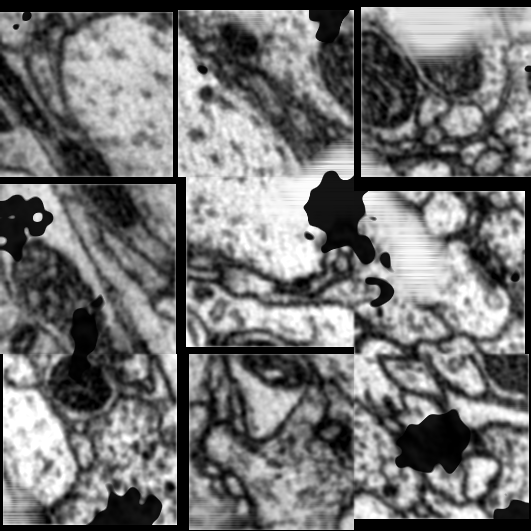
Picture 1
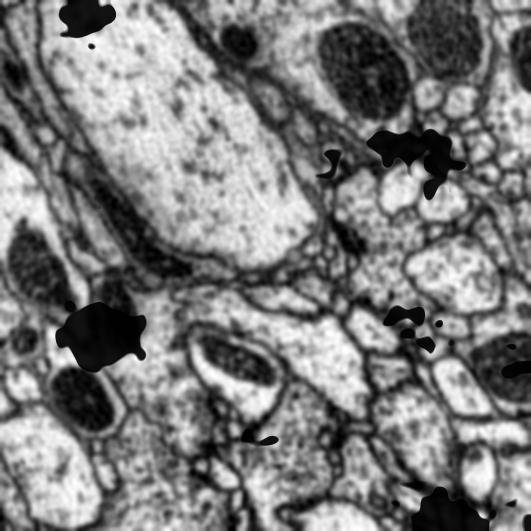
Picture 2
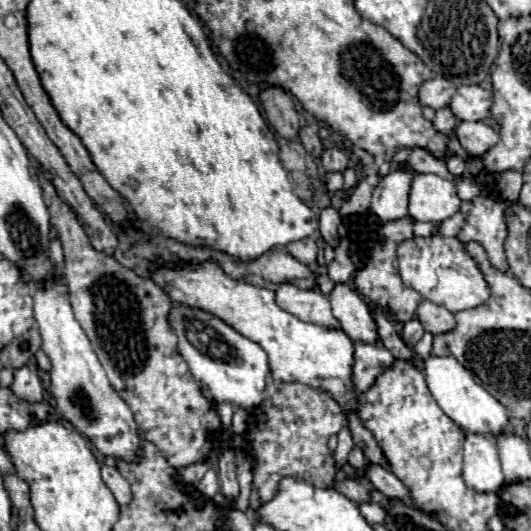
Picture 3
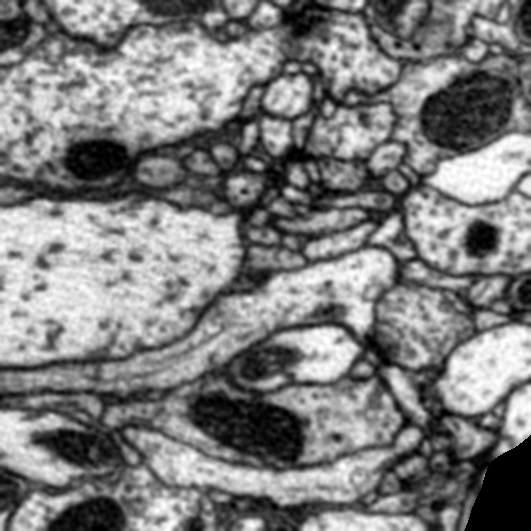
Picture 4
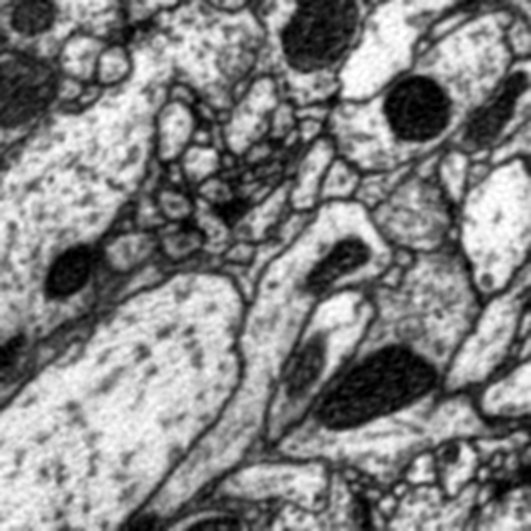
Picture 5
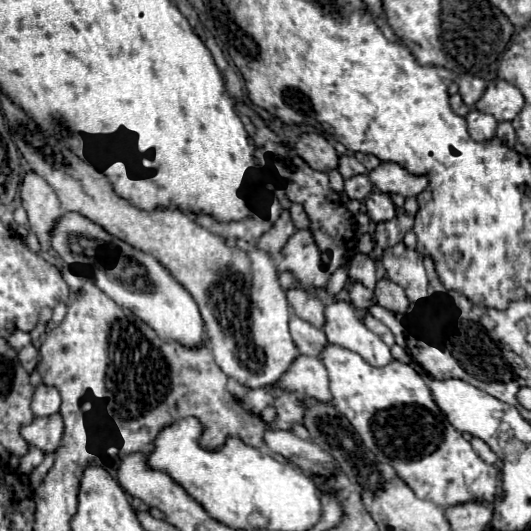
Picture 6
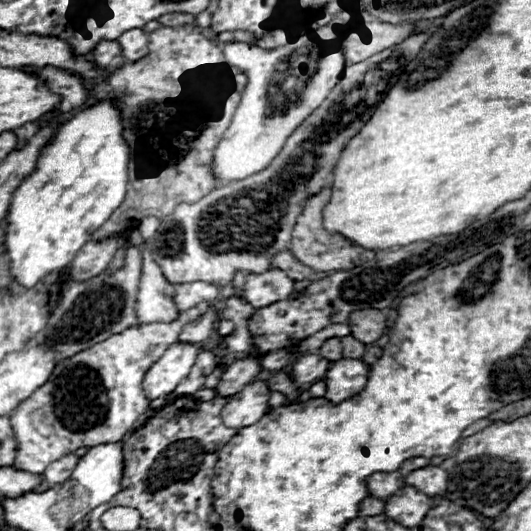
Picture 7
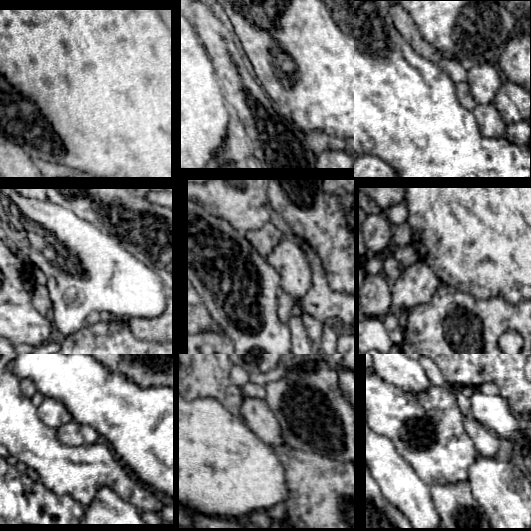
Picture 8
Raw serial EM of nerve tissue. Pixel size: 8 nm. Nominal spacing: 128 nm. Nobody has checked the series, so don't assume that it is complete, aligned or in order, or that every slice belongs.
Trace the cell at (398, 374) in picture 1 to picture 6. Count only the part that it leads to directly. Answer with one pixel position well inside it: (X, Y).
(309, 341)

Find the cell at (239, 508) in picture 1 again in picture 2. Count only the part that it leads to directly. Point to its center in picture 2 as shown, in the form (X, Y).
(238, 498)

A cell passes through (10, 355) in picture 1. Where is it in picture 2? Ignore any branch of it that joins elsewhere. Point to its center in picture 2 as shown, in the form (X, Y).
(22, 386)

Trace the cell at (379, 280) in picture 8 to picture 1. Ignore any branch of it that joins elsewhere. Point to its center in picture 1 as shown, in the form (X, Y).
(464, 348)

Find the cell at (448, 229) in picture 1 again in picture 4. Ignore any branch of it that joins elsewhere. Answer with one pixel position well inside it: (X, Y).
(288, 96)

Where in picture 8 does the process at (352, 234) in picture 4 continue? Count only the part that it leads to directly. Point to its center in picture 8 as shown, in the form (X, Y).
(393, 366)

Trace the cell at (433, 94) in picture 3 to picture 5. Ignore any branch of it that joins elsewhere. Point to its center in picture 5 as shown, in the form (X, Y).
(70, 88)

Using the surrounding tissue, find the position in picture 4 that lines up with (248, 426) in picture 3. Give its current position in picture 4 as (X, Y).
(393, 365)

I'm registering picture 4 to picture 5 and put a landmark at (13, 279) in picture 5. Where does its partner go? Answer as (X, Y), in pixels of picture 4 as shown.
(75, 123)

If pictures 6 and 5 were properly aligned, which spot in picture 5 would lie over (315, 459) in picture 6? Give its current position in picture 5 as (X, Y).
(452, 190)

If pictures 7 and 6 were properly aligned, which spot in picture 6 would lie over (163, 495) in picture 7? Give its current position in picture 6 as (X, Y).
(496, 356)

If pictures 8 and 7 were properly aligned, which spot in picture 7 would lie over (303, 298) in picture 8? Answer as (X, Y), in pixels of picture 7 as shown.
(241, 290)

